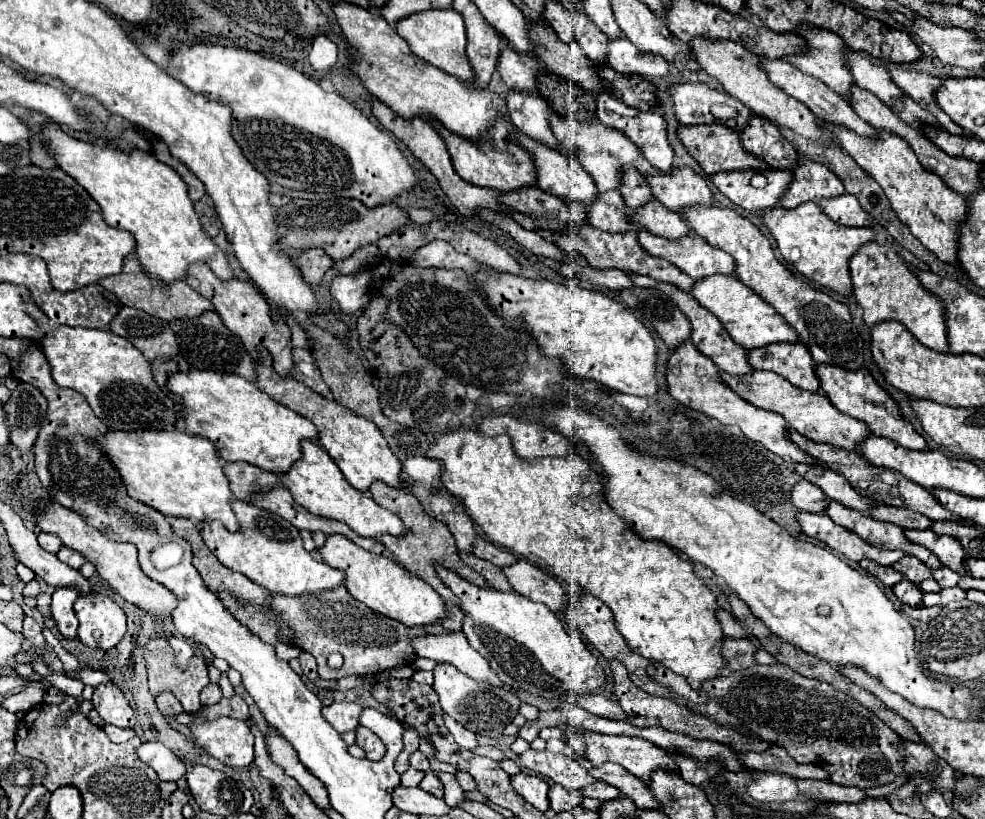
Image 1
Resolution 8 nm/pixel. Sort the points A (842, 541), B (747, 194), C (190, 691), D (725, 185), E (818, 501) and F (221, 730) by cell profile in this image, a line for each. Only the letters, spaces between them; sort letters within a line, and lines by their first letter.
A
B D
C
E
F

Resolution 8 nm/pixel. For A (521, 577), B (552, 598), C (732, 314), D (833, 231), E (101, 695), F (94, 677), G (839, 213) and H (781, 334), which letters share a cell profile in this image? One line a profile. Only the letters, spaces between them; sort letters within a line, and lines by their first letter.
A B
C H
D
E
F
G

